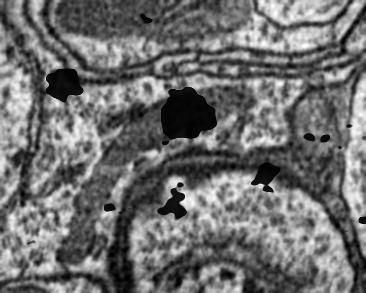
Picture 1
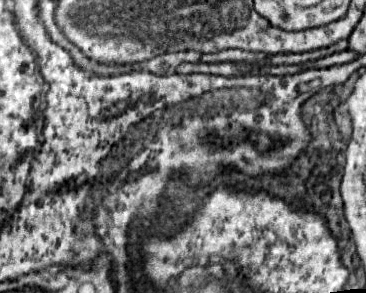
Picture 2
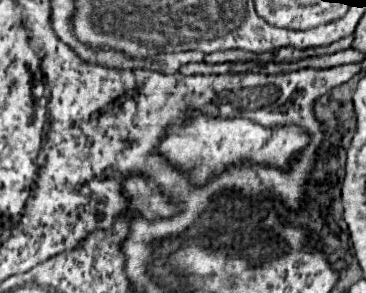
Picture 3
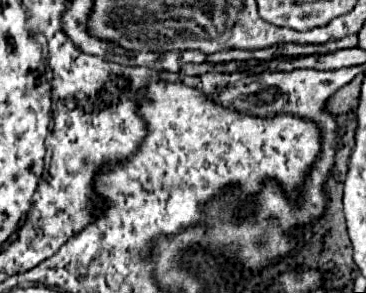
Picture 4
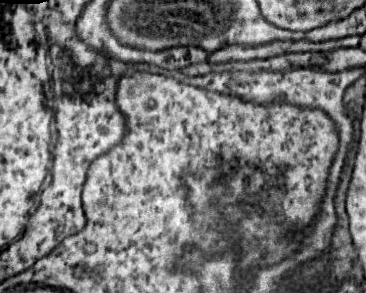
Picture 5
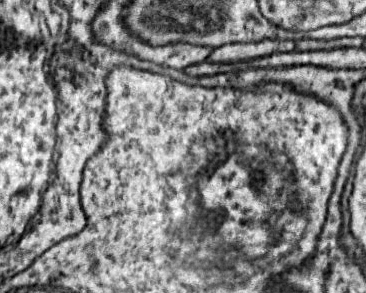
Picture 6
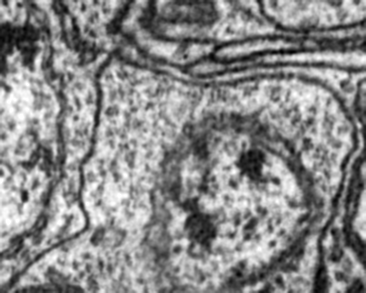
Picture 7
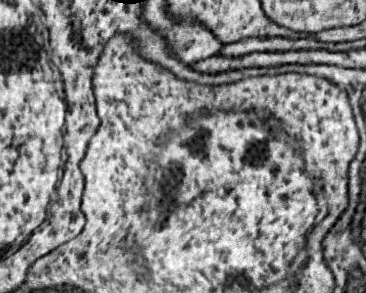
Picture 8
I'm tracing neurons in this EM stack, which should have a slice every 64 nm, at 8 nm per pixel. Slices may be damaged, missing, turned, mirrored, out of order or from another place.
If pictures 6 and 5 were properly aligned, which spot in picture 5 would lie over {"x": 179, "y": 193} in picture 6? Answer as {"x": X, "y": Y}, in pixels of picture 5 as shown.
{"x": 179, "y": 193}

